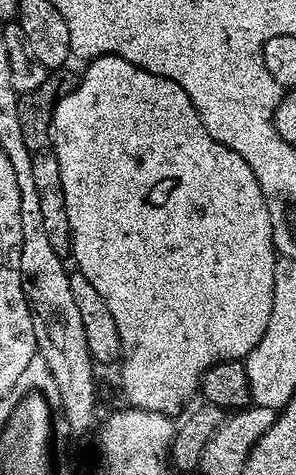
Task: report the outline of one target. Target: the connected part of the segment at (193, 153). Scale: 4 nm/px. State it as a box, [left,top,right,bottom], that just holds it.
[51,54,279,416]

